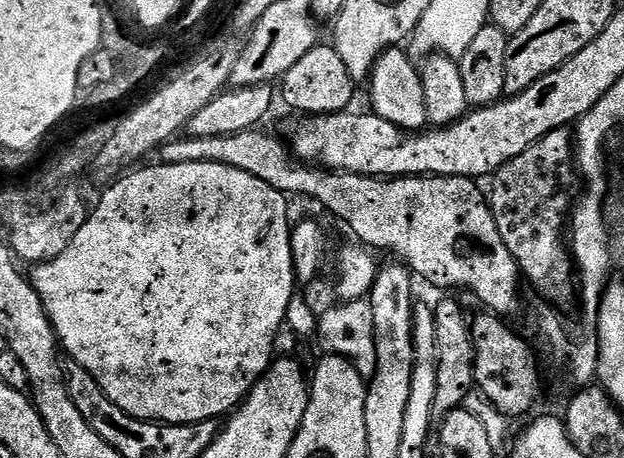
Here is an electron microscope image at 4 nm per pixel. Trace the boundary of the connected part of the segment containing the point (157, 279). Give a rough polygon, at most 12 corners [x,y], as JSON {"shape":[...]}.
{"shape":[[112,183],[31,281],[143,422],[240,407],[298,279],[286,195]]}

